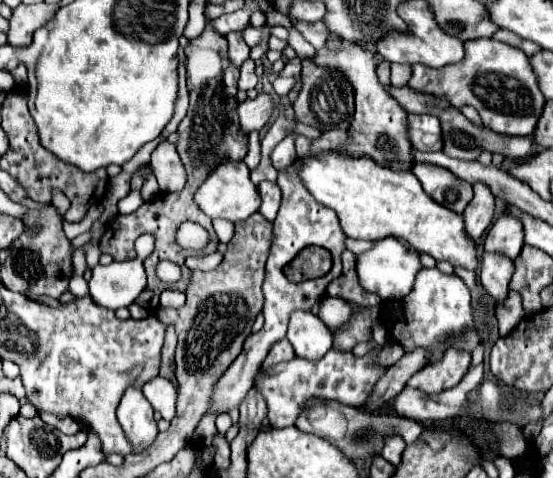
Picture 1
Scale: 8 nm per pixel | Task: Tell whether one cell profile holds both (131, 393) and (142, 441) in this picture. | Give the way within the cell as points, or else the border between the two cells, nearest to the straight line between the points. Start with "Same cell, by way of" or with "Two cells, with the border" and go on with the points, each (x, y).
Same cell, by way of (140, 417)

